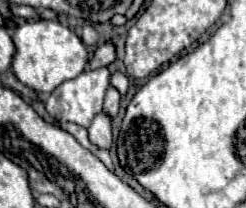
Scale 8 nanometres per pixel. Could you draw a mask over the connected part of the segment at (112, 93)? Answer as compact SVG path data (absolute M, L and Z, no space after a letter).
M109 87L107 95L105 95L105 105L103 105L105 115L109 115L111 119L115 119L117 111L119 111L119 101L121 101L121 95L113 87Z

